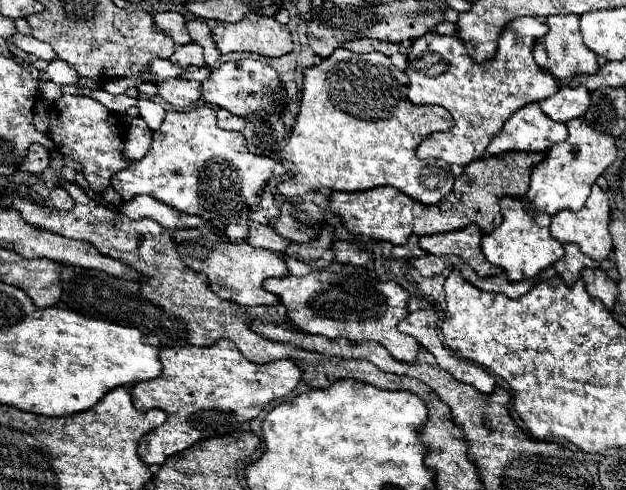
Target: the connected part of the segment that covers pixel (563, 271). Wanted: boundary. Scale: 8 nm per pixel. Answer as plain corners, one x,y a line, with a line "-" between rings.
574,243
564,245
564,249
566,249
566,255
564,255
560,261
554,263
554,269
558,271
558,275
560,275
568,285
576,283
576,279
580,277
580,271
582,271
584,267
598,267
598,261
590,259
588,255
584,255
584,253
580,251
580,247
576,247

